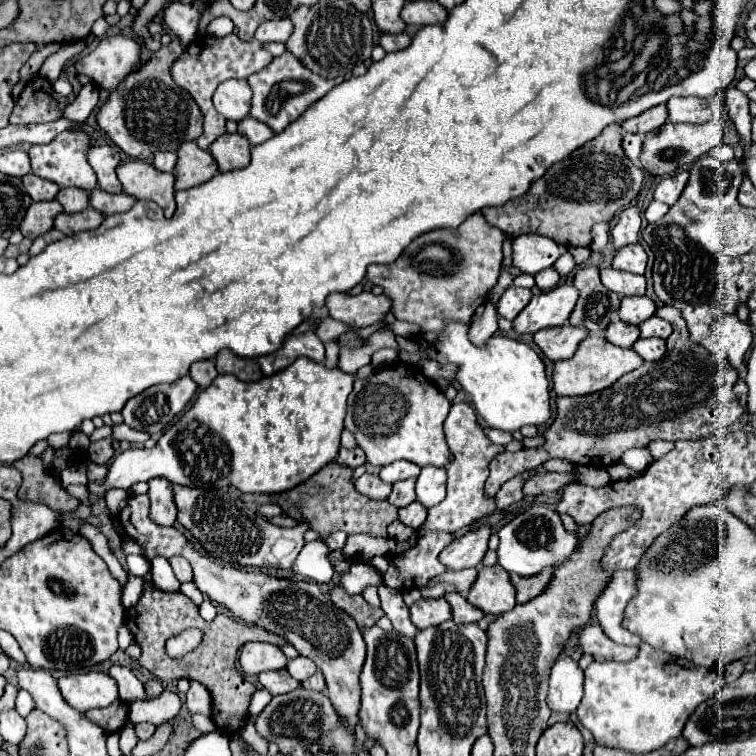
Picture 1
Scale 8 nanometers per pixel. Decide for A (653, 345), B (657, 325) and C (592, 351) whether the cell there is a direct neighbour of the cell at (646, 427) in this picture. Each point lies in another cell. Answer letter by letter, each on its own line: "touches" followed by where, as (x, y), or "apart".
A: touches (660, 358)
B: touches (666, 321)
C: touches (605, 387)

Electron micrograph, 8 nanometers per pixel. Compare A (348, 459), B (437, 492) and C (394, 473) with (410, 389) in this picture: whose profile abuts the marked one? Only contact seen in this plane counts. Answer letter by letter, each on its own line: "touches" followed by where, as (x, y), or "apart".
A: touches (363, 451)
B: touches (433, 465)
C: touches (402, 459)

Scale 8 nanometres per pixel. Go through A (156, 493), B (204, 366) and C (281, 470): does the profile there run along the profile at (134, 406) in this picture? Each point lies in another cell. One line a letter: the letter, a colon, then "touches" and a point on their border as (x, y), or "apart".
A: apart
B: touches (194, 381)
C: touches (179, 415)

